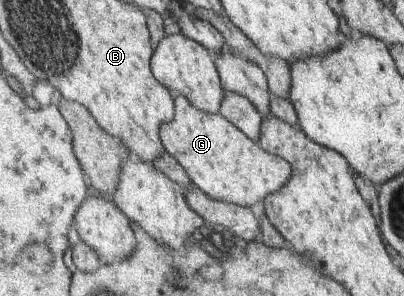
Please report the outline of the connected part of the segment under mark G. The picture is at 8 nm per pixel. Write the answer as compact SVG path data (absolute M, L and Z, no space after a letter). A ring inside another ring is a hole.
M179 92L174 95L175 118L162 124L160 137L166 151L181 163L192 182L203 192L220 201L253 208L283 188L291 178L292 164L282 156L267 152L221 112L205 112L188 96Z

